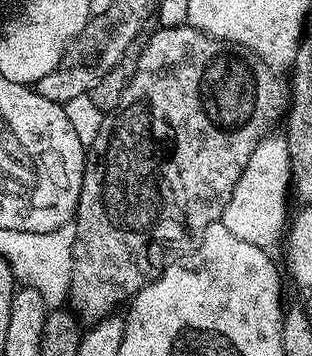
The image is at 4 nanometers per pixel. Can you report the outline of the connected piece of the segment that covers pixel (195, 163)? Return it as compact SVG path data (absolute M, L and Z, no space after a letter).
M182 25L178 28L156 28L152 35L147 35L148 43L144 46L140 58L135 59L136 71L128 79L126 92L122 92L122 100L115 110L107 115L108 118L100 126L96 139L90 142L90 149L86 154L84 163L84 179L82 180L82 192L76 205L74 227L76 239L73 244L73 272L70 280L68 298L71 309L77 318L84 324L95 324L109 317L116 306L116 302L127 303L129 299L139 292L147 282L153 282L159 278L162 264L169 261L170 256L179 256L188 253L199 243L200 238L210 228L210 224L221 221L224 209L238 184L239 177L247 166L256 146L261 145L264 133L283 119L286 114L285 107L290 101L290 90L284 82L268 68L251 70L240 58L231 54L229 47L218 38L211 38L203 34L201 30L195 30L190 25Z

